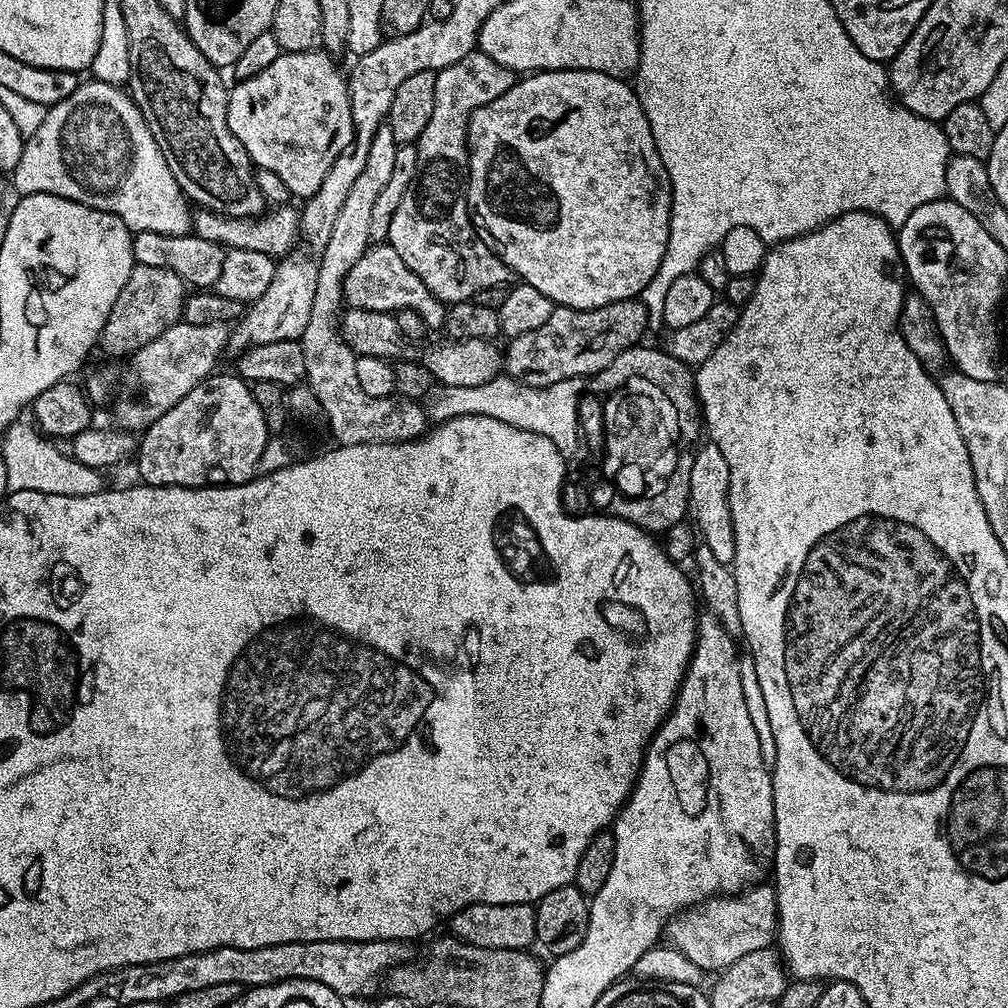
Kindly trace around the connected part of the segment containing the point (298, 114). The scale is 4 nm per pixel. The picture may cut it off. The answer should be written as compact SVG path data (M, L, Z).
M327 50L310 52L281 52L278 58L262 74L254 78L236 80L228 93L226 118L234 138L242 142L246 154L257 169L265 168L269 177L277 176L283 181L292 198L318 194L319 187L334 166L342 150L352 144L354 121L348 93L348 76L335 64L333 53Z

